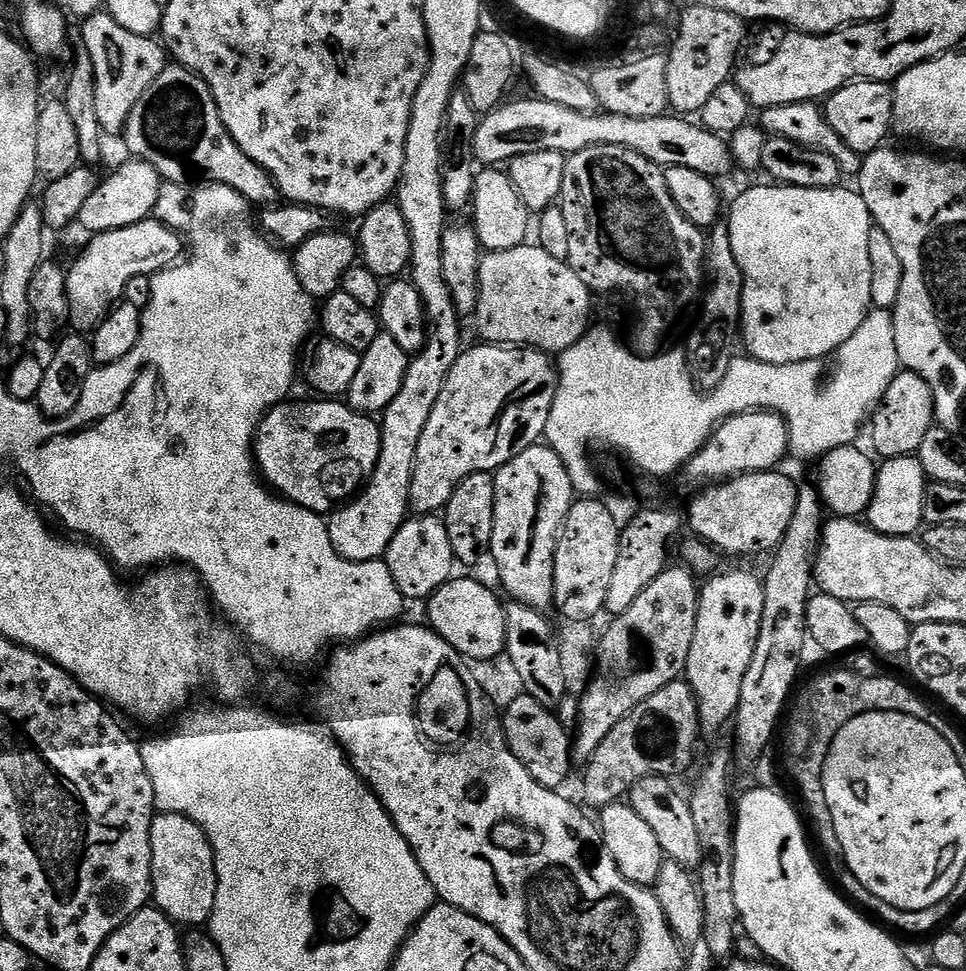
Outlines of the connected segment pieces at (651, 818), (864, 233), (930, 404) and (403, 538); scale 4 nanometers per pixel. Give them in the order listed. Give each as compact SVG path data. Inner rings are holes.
M647 776L639 780L627 794L627 803L644 819L646 826L654 830L658 846L662 846L667 859L678 862L689 870L699 869L702 860L702 846L698 846L698 834L694 827L694 818L690 814L688 796L680 793L667 776Z
M771 186L772 188L748 188L732 204L732 213L726 216L730 246L734 246L734 258L738 258L738 266L742 277L740 294L739 331L742 333L742 344L755 360L789 364L790 362L806 362L807 360L823 361L824 356L831 357L837 348L841 348L862 326L872 308L870 298L870 230L874 221L866 202L860 197L859 191L852 192L845 186L834 188L793 188L791 186Z
M907 370L897 372L890 382L880 404L870 417L872 444L876 447L875 455L884 460L893 460L899 456L911 456L919 453L922 438L934 427L936 407L934 394L930 386L918 374Z
M436 514L413 515L405 520L398 534L394 534L382 559L388 565L390 578L394 578L394 586L398 586L408 602L427 601L447 580L453 579L452 568L456 564L456 556L450 546L450 534L443 519Z

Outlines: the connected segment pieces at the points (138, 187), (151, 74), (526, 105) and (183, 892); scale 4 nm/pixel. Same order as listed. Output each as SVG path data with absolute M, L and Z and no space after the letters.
M128 158L117 172L110 173L105 180L103 177L94 194L86 198L86 206L82 206L78 224L81 224L88 234L134 226L138 222L149 219L155 213L161 187L162 181L158 170L154 170L150 162Z
M106 10L83 17L81 24L84 24L80 28L80 36L84 39L81 40L82 46L94 62L100 131L104 134L123 133L130 118L130 110L134 110L134 102L138 102L138 98L146 91L146 86L150 86L154 78L158 78L158 74L169 67L169 53L159 39L122 30L122 26L118 26L118 22L114 22Z
M539 98L532 100L512 100L501 103L499 108L492 109L479 121L477 133L474 134L473 154L475 159L484 166L504 166L515 156L530 154L534 150L554 150L571 154L581 152L590 146L605 144L606 146L622 146L642 154L650 162L661 165L664 168L685 168L686 170L698 170L698 174L721 178L728 171L733 171L734 161L732 151L728 149L728 140L723 136L716 136L710 130L706 130L699 123L685 118L680 114L665 114L654 118L630 118L622 114L614 114L597 110L594 112L579 112L572 110L570 106L558 106L558 102L546 102Z
M173 812L153 815L150 830L152 900L177 925L204 926L212 919L216 897L216 859L199 824Z

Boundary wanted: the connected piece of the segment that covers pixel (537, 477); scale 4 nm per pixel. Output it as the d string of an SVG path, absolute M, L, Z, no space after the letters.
M537 442L502 465L494 475L496 493L490 556L496 559L496 572L513 601L531 608L551 609L556 539L574 503L570 474L554 449Z

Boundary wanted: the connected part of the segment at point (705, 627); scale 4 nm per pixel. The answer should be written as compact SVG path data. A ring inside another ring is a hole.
M720 570L703 581L700 588L700 605L694 630L694 646L690 646L690 658L686 669L686 682L696 695L696 705L700 711L700 727L705 733L716 732L724 723L736 715L738 698L742 694L742 678L750 670L750 658L758 642L758 630L762 626L762 602L764 601L764 581L752 572L724 572Z

